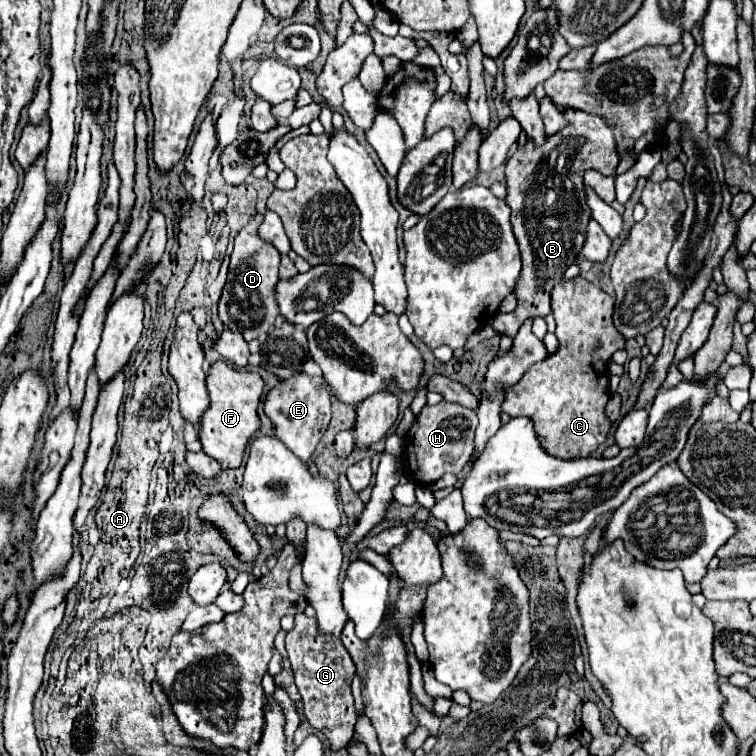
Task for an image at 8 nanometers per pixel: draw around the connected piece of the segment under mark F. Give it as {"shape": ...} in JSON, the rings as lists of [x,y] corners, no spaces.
{"shape":[[[216,361],[208,371],[206,387],[210,395],[210,407],[204,413],[202,427],[198,431],[202,451],[214,457],[222,467],[236,469],[242,465],[248,443],[260,431],[258,405],[260,405],[260,395],[264,393],[264,381],[258,373],[232,367],[226,361]]]}

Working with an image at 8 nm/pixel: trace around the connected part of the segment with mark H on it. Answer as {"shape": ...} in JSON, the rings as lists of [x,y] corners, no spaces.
{"shape":[[[442,401],[434,407],[424,405],[406,435],[406,463],[412,479],[420,485],[428,485],[438,481],[444,473],[460,475],[466,463],[470,461],[476,427],[478,427],[476,413],[458,403]]]}

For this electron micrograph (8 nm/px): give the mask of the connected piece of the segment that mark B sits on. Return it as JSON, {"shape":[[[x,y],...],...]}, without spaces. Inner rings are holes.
{"shape":[[[566,109],[564,111],[568,125],[544,139],[542,145],[528,147],[528,143],[534,143],[534,139],[526,139],[524,145],[518,145],[516,153],[508,159],[506,163],[506,203],[512,209],[512,227],[516,241],[520,245],[520,255],[522,255],[522,273],[516,281],[514,295],[518,297],[518,307],[514,313],[498,313],[492,319],[492,327],[496,331],[502,331],[508,337],[514,337],[528,317],[544,317],[550,313],[550,291],[554,285],[558,285],[564,277],[564,271],[578,259],[582,253],[582,247],[586,243],[586,223],[592,219],[590,209],[586,209],[586,195],[582,187],[582,175],[584,175],[584,161],[594,167],[602,175],[614,175],[616,165],[620,163],[618,153],[616,153],[616,143],[614,143],[614,133],[612,129],[604,123],[604,119],[578,111],[578,109]]]}

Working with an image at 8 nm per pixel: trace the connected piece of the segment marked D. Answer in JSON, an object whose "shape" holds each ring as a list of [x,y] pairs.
{"shape":[[[256,215],[234,239],[234,249],[230,255],[230,269],[228,269],[228,281],[222,291],[220,299],[220,319],[224,325],[232,331],[242,333],[246,341],[252,341],[260,335],[264,335],[272,325],[278,311],[278,301],[274,295],[274,287],[278,283],[278,265],[280,265],[280,253],[278,249],[264,241],[258,235],[258,227],[264,221],[264,217]]]}

